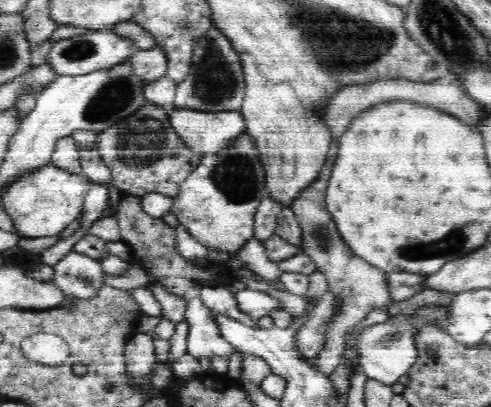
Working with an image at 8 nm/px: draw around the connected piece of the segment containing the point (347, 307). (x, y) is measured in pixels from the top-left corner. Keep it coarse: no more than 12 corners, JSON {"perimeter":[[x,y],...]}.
{"perimeter":[[326,161],[289,207],[302,254],[336,296],[312,367],[331,376],[344,337],[388,309],[387,274],[359,258],[326,208]]}

